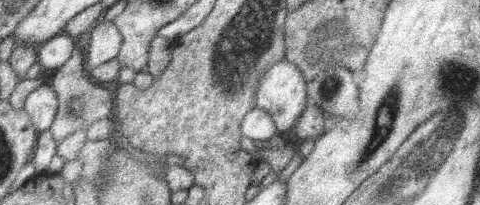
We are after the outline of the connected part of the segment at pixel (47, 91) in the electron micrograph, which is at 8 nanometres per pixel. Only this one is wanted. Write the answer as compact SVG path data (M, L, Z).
M44 84L32 90L24 102L24 110L30 116L38 134L50 130L54 122L54 114L58 112L58 102L56 102L56 94L52 92L52 86Z

